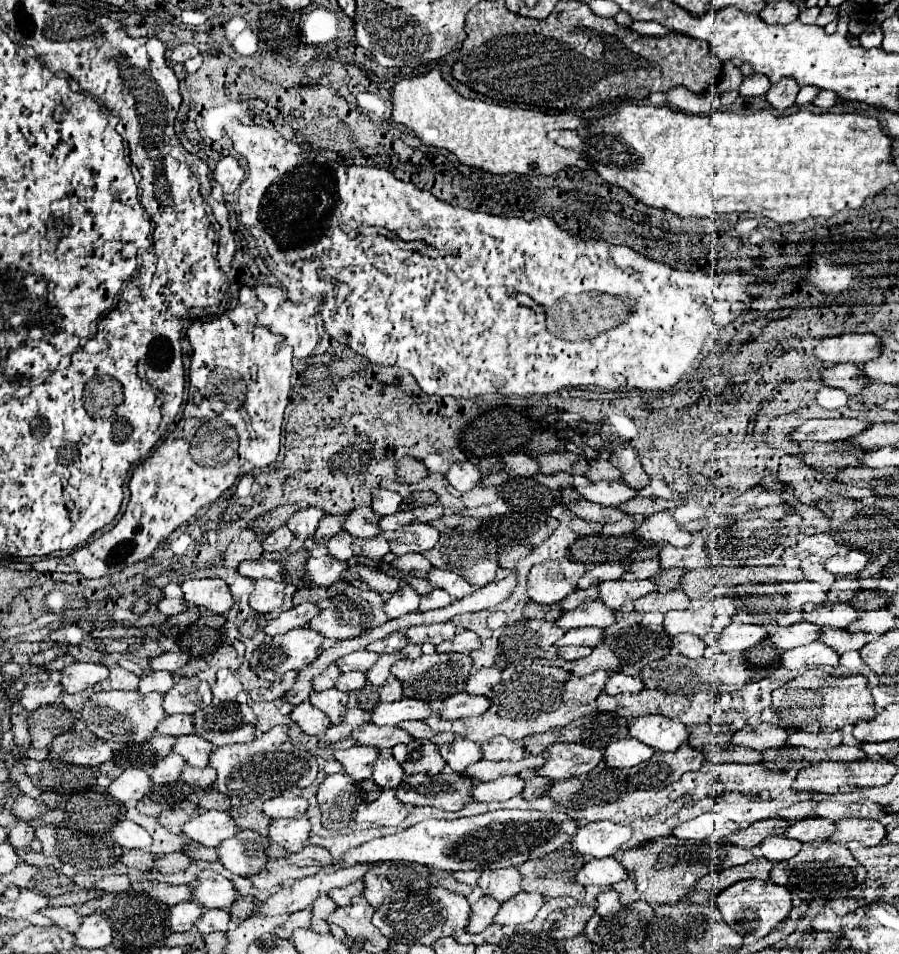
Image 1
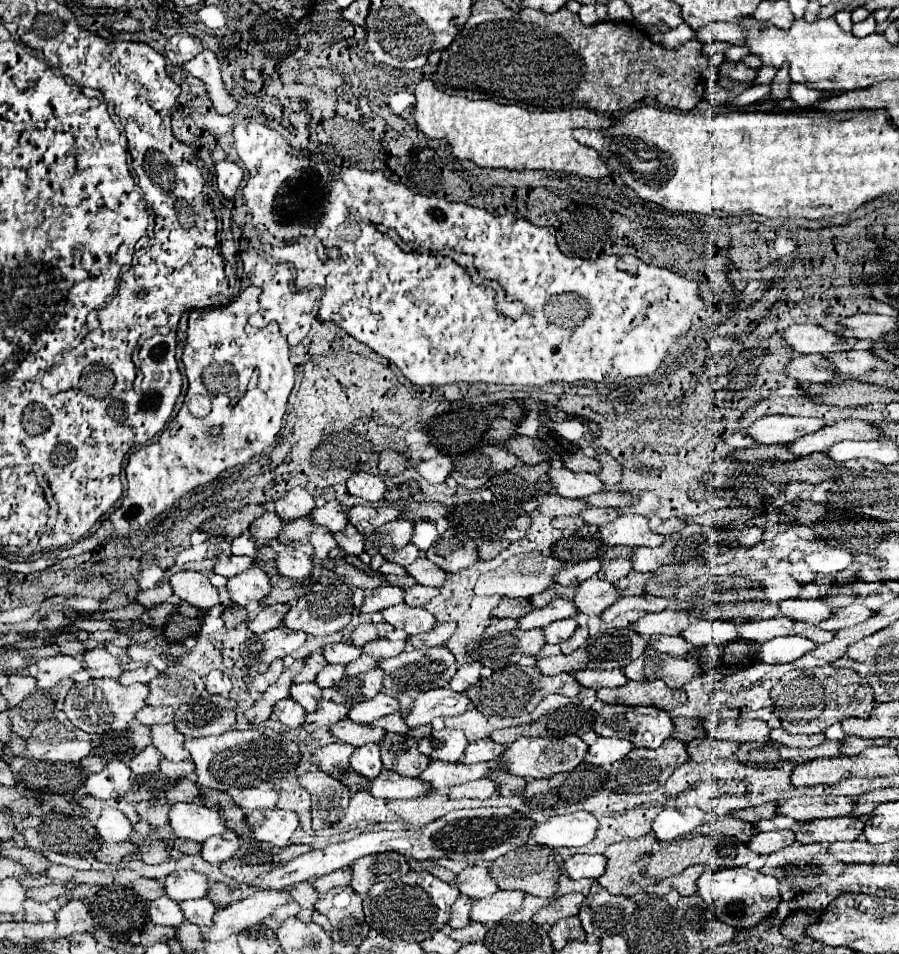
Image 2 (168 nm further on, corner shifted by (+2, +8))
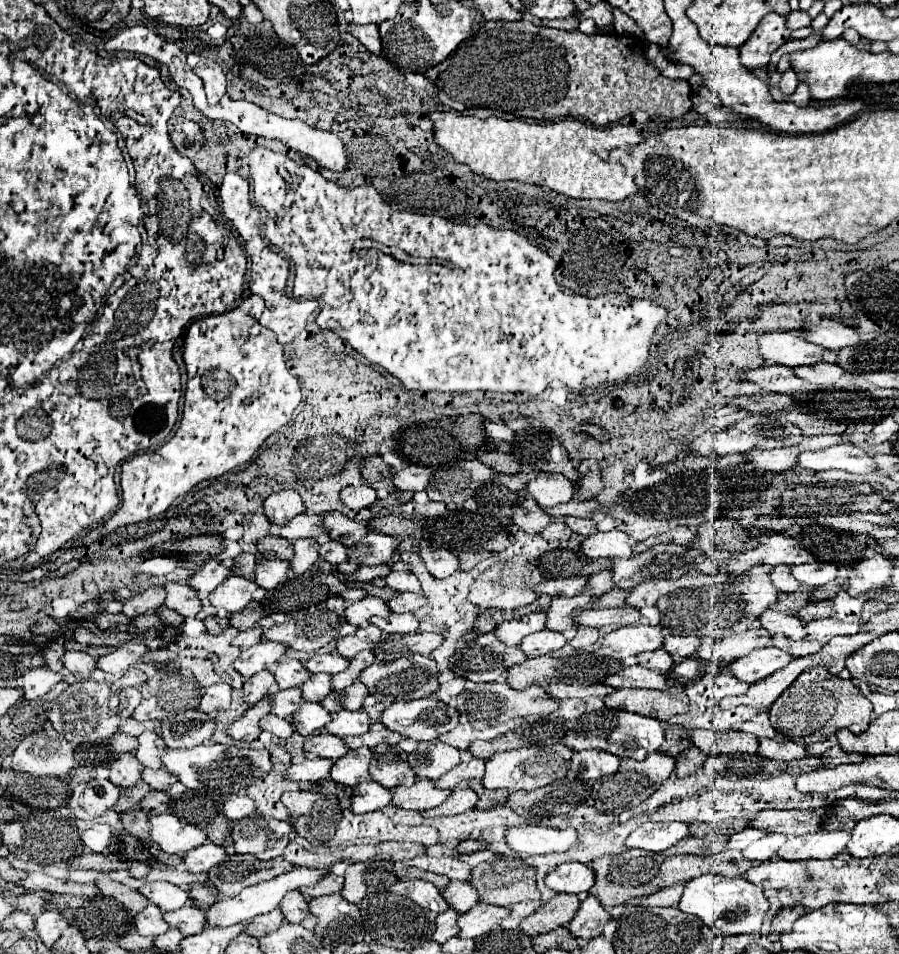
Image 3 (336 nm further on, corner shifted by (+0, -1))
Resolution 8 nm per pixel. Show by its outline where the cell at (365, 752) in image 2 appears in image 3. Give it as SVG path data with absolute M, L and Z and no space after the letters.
M366 746L358 750L350 750L344 758L334 762L330 776L344 786L358 786L360 782L370 778L370 772L368 772L370 758L372 758L372 752Z

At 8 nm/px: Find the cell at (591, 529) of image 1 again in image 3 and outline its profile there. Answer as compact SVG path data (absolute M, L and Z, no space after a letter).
M556 520L556 522L552 522L548 528L542 530L542 536L544 536L546 540L568 540L568 538L572 536L572 530L570 530L570 526L568 526L566 522Z

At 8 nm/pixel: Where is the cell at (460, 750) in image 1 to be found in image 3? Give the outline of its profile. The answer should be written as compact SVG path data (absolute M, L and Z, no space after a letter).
M434 738L430 742L420 742L418 750L408 756L408 762L418 778L438 780L442 774L458 766L460 752L454 746Z

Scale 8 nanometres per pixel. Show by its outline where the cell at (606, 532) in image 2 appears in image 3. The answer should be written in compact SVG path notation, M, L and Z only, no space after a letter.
M622 530L596 532L582 542L582 552L590 558L630 558L634 556L634 544Z

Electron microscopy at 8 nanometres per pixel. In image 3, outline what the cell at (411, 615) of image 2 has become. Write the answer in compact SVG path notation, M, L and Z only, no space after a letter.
M392 614L388 618L372 618L372 624L376 624L386 634L414 634L418 632L418 618L414 614Z

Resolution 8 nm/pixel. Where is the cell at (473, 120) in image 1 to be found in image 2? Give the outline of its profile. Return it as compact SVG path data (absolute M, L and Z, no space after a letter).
M424 79L416 87L414 119L418 129L430 139L444 139L450 143L458 159L474 161L478 167L492 169L550 169L558 173L572 173L578 177L602 179L608 177L606 161L596 149L578 143L572 137L574 129L604 129L614 121L586 107L578 109L542 110L527 105L504 105L493 99L470 100L458 95L448 95Z

